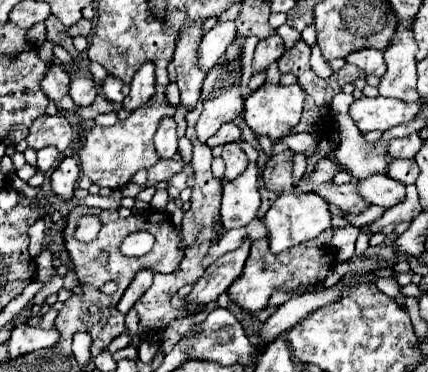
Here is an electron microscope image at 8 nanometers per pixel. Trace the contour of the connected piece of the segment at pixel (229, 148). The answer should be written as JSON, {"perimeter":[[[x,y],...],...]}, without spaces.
{"perimeter":[[[234,142],[224,146],[222,158],[224,158],[224,164],[226,164],[224,180],[234,180],[234,178],[238,178],[238,176],[246,170],[246,166],[248,166],[246,154],[244,154],[244,152],[234,144]]]}

